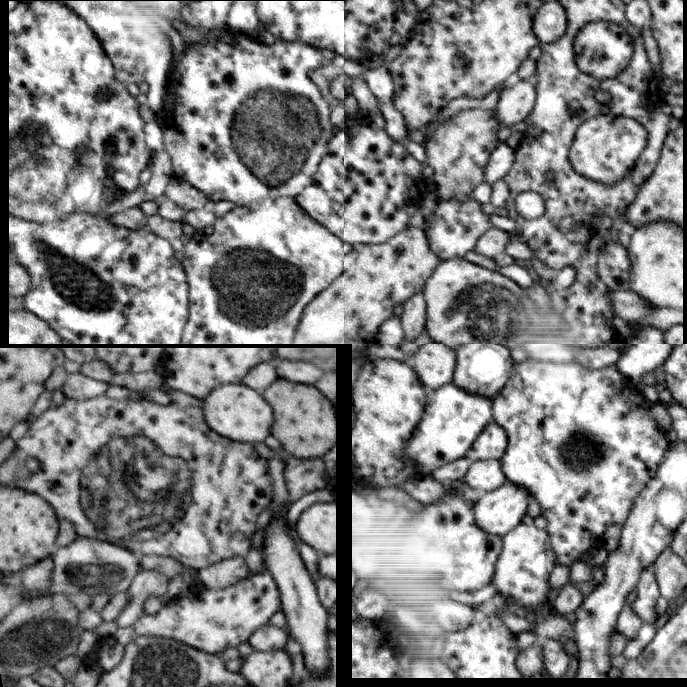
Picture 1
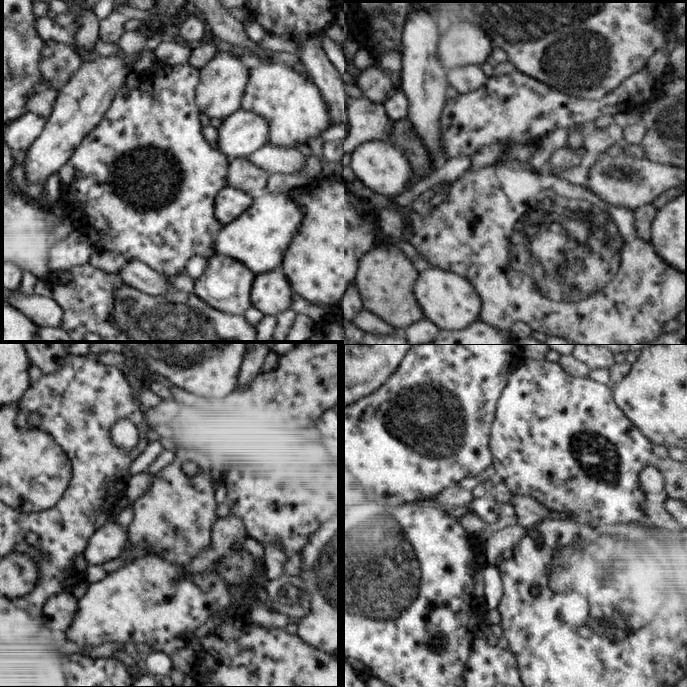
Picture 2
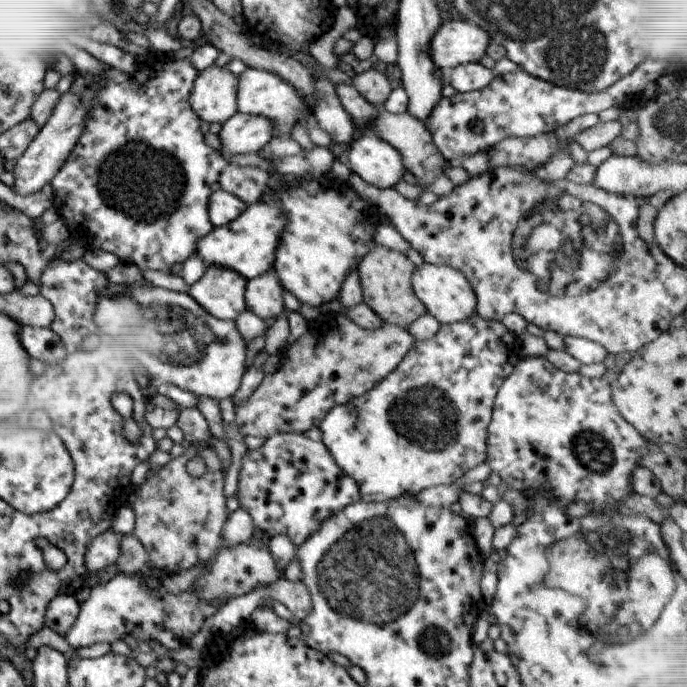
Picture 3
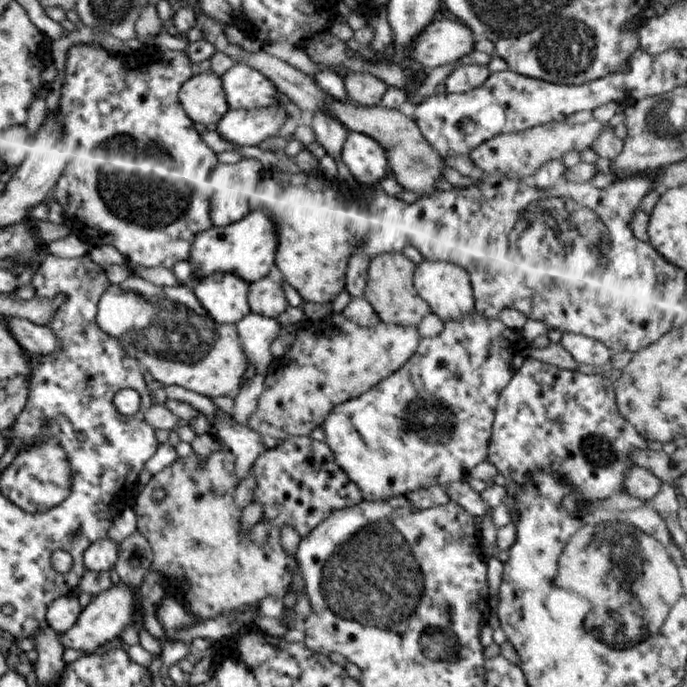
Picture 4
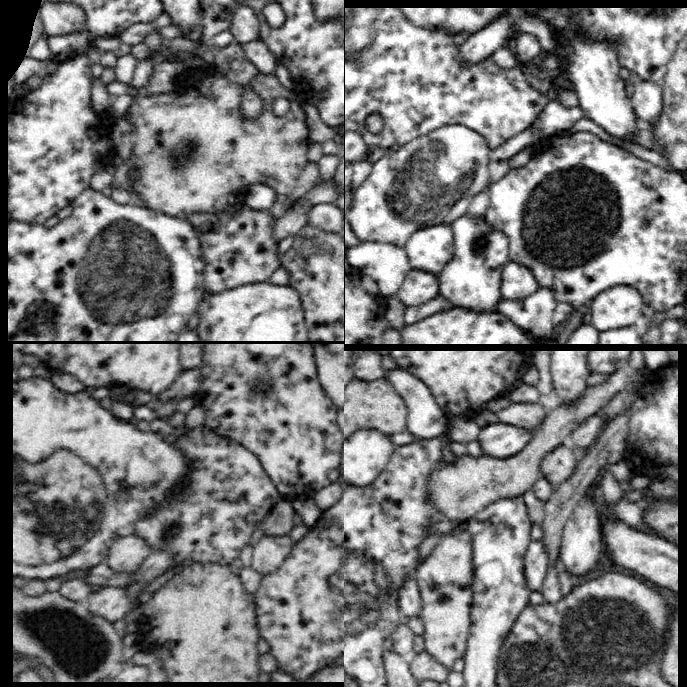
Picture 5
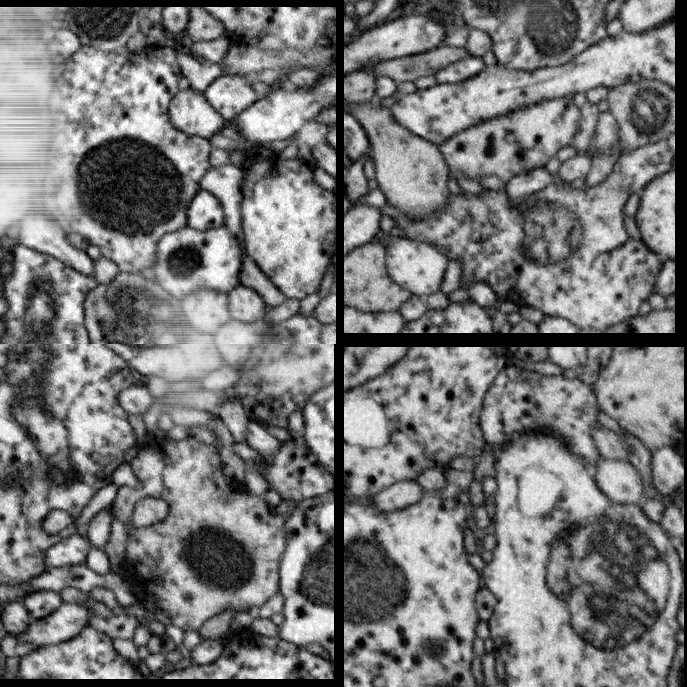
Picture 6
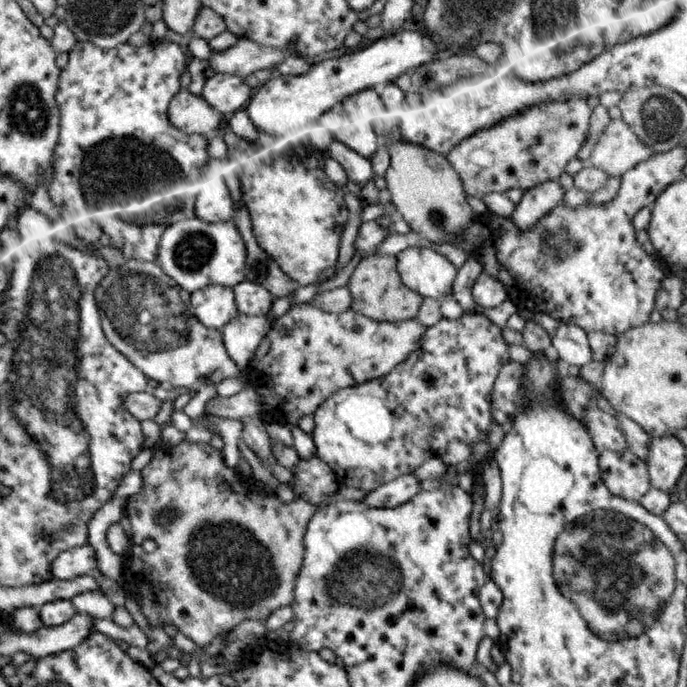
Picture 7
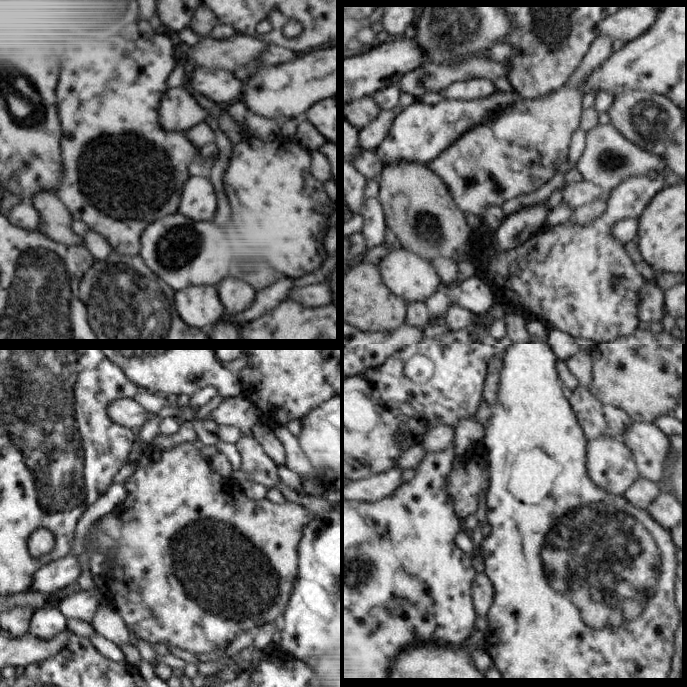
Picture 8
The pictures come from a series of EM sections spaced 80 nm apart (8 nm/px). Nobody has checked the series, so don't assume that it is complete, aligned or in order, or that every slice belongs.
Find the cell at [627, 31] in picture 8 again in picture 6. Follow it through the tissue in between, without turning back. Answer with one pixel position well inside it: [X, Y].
[657, 3]

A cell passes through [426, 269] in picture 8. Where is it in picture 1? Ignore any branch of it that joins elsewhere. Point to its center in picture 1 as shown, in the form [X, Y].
[239, 412]

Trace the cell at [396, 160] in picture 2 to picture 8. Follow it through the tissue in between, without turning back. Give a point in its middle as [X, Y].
[329, 117]

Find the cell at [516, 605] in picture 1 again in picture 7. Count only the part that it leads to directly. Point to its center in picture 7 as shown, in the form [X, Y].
[192, 113]

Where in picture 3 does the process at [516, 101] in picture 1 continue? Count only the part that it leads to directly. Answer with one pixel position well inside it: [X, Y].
[105, 550]

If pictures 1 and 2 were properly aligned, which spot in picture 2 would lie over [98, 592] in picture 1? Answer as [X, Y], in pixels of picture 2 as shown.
[625, 156]

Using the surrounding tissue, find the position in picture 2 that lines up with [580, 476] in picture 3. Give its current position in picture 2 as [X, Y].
[581, 477]

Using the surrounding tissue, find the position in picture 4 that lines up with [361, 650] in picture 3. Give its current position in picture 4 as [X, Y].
[367, 652]

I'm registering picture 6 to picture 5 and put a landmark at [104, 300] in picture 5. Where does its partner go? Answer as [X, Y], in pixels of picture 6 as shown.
[391, 592]

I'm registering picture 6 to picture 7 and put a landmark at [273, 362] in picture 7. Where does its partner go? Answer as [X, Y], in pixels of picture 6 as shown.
[259, 355]

